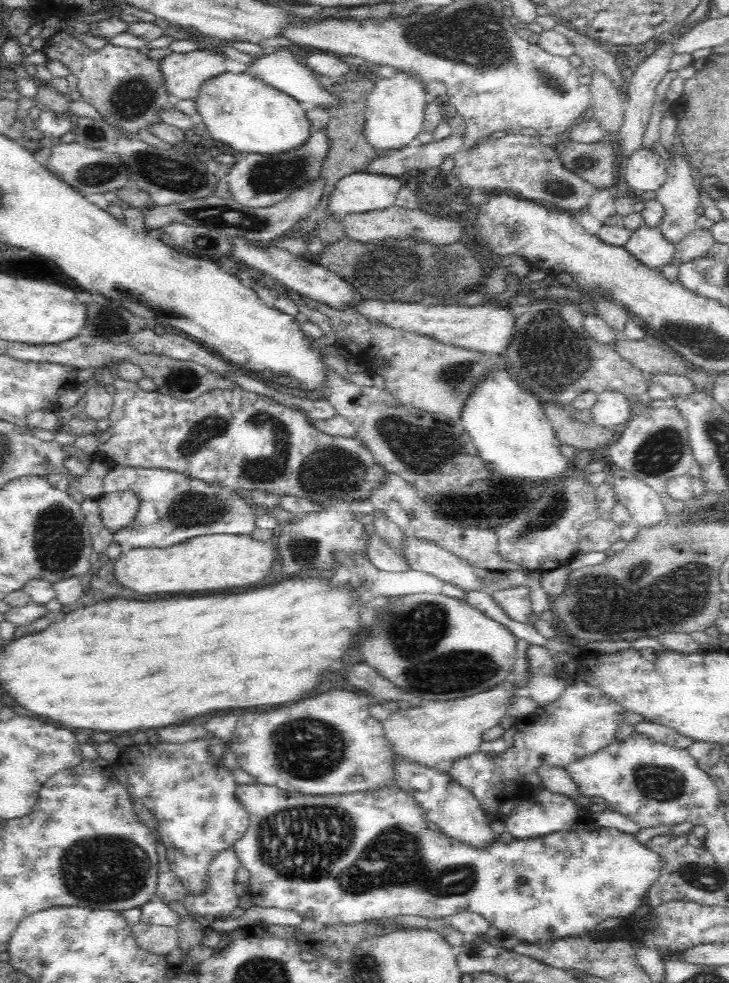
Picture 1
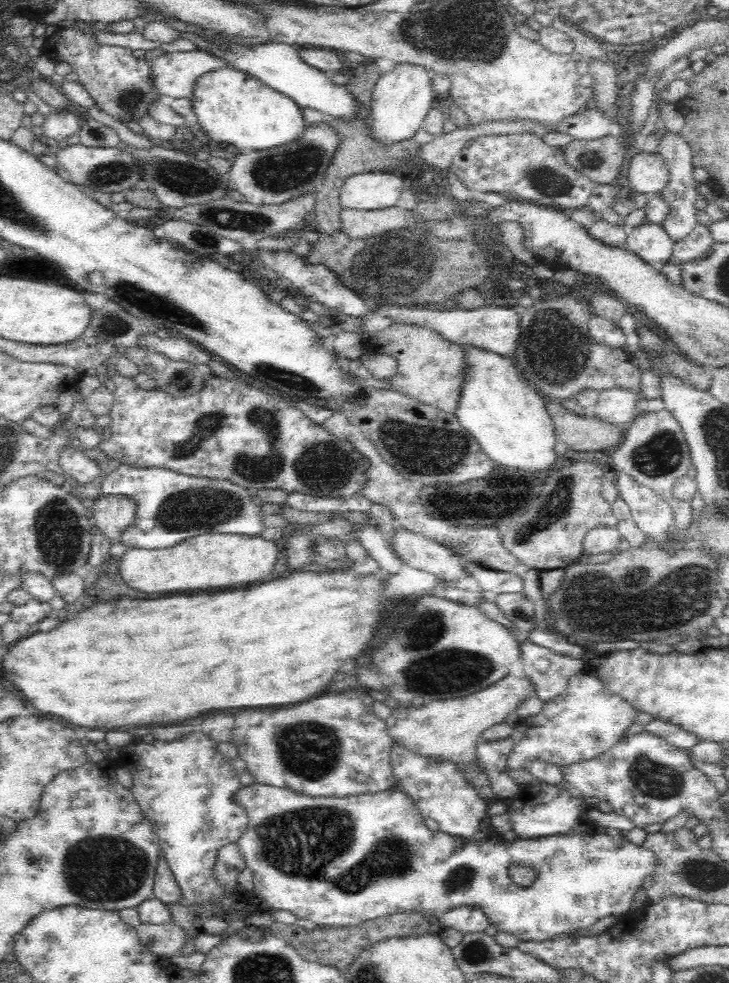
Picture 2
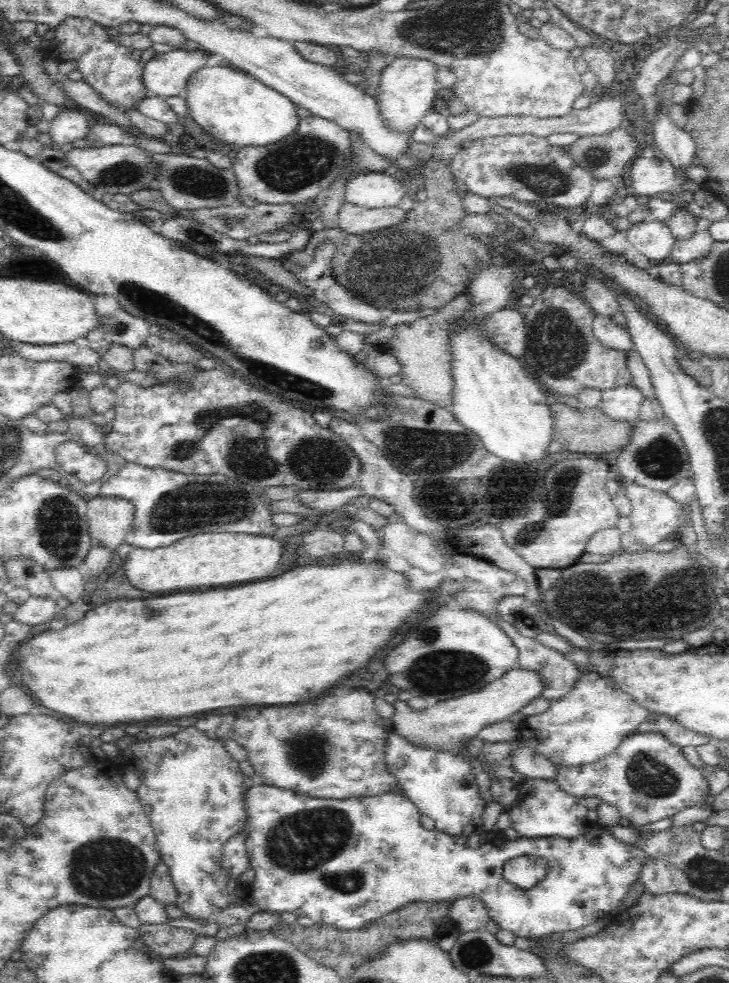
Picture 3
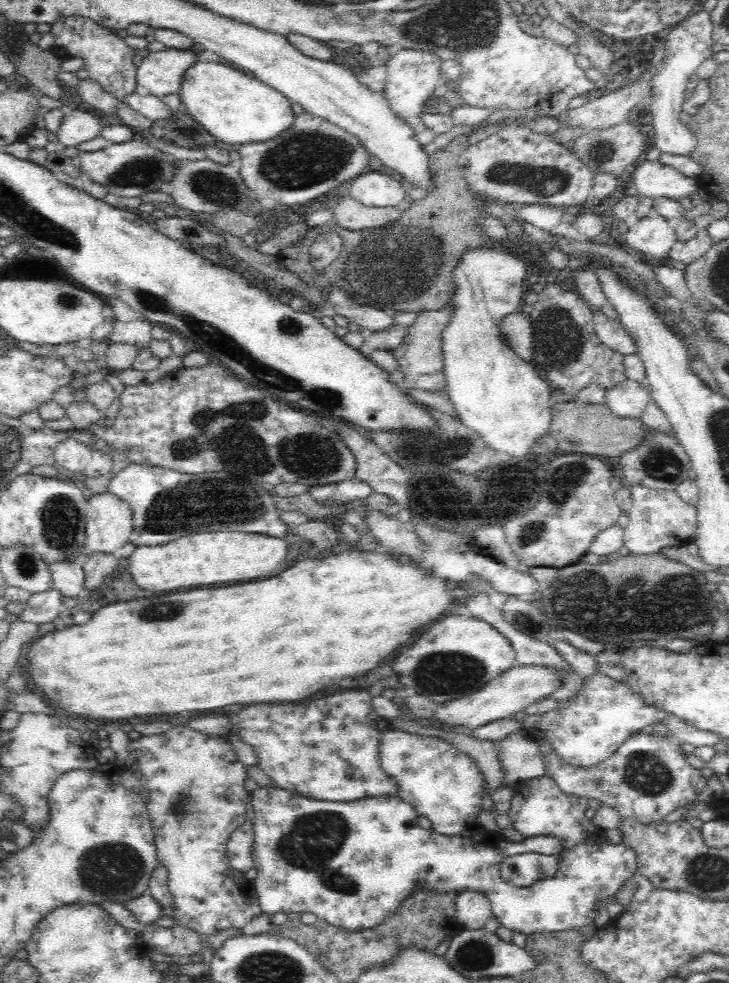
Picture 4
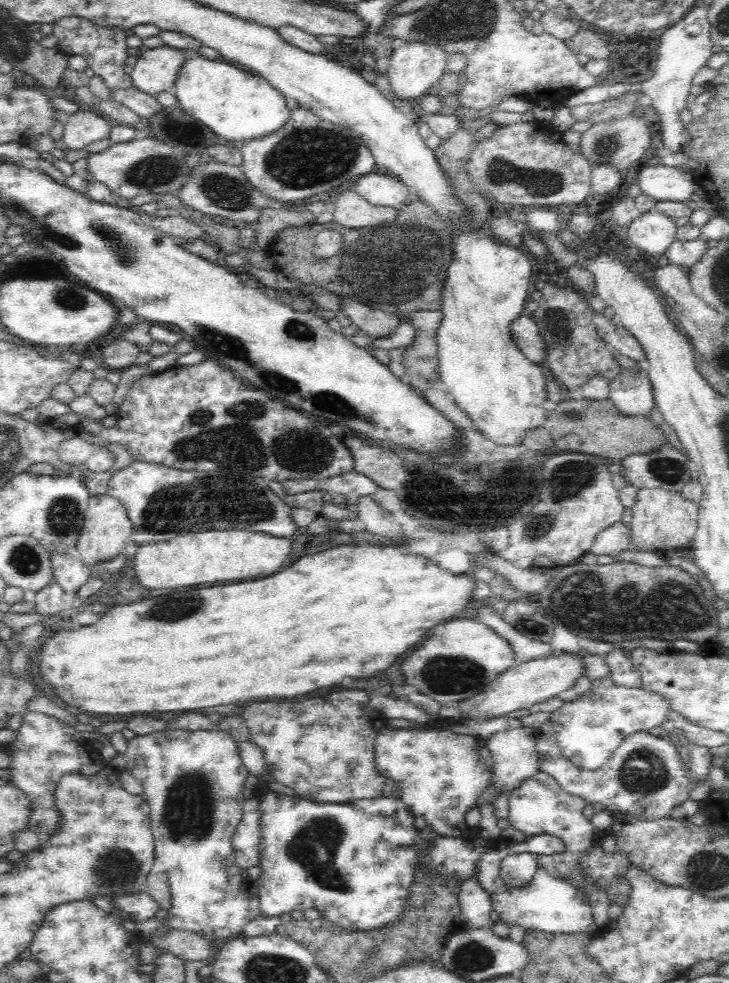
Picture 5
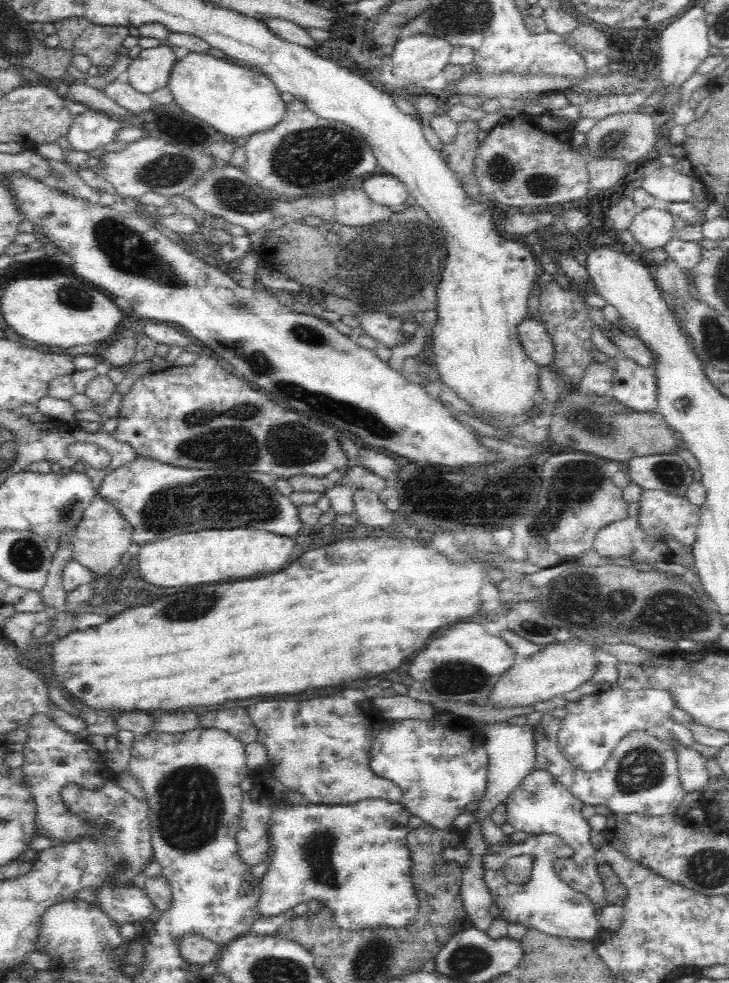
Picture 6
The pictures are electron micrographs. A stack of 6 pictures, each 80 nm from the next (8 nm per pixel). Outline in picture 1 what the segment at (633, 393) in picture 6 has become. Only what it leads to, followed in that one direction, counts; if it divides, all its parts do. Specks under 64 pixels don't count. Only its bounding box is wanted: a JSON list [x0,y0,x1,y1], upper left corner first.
[588,391,637,430]

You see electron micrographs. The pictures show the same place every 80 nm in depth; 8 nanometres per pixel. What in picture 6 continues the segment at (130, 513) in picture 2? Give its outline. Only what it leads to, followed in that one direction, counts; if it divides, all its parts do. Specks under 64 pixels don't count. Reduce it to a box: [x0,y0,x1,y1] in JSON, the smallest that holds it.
[72,495,132,575]

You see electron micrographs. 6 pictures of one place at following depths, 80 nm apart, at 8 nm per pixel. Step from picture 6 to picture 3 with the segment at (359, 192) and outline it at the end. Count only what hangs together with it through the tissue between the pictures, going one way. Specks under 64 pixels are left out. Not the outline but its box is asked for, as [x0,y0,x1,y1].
[339,203,407,236]

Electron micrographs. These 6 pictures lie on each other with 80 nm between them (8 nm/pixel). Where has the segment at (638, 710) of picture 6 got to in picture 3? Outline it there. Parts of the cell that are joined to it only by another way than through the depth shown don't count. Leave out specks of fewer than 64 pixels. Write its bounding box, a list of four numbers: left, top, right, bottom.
[517,670,649,769]

